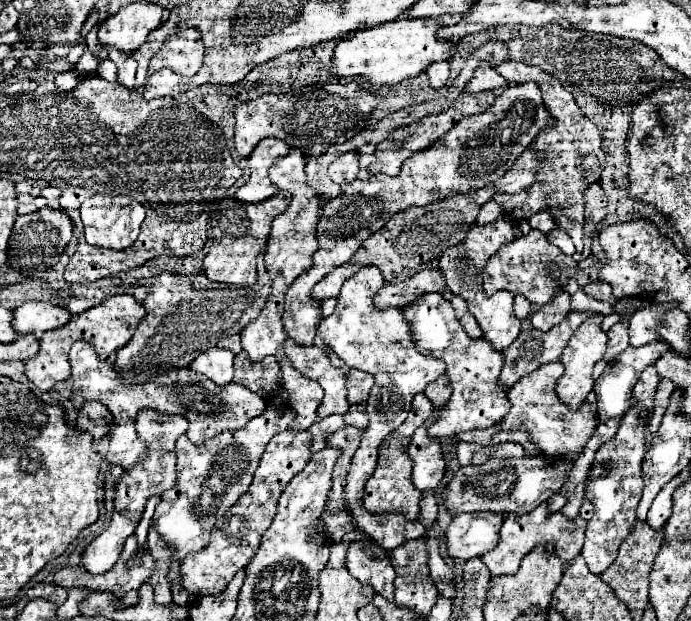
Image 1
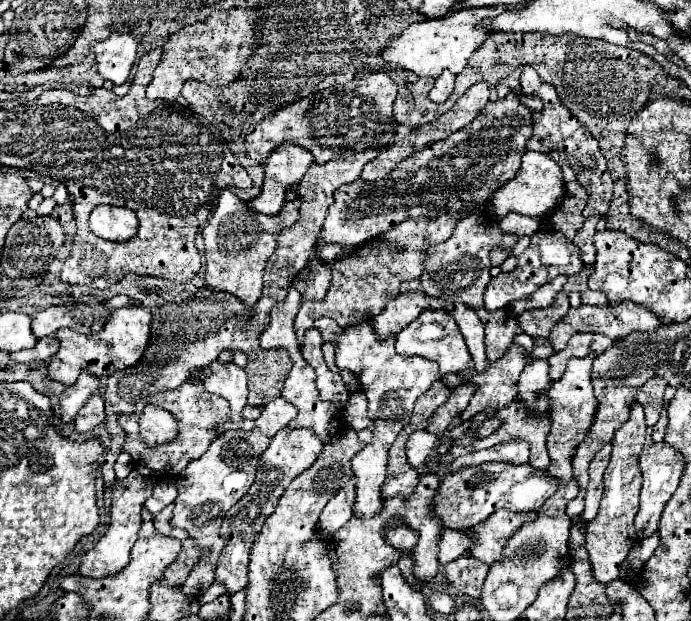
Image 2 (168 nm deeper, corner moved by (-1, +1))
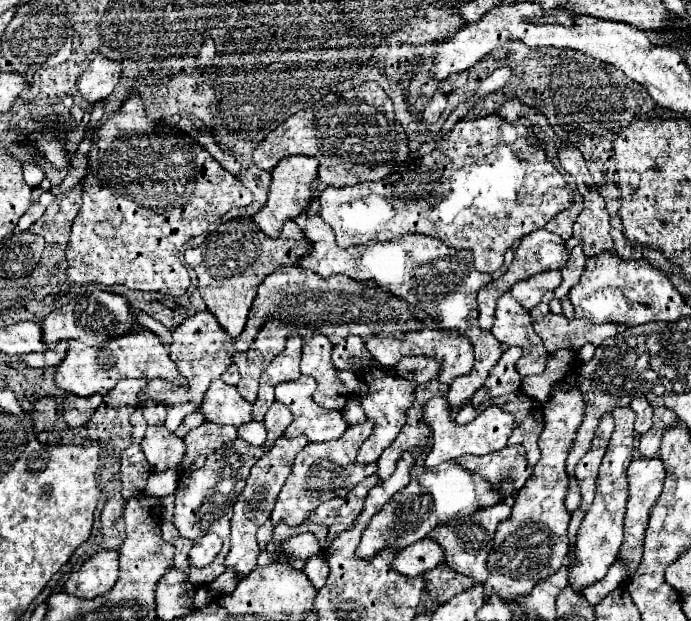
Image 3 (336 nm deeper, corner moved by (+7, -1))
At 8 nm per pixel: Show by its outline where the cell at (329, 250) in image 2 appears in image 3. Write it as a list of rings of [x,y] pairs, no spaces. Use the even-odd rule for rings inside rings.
[[[318,214],[306,220],[304,234],[308,236],[308,240],[312,240],[312,252],[304,256],[304,260],[300,260],[300,266],[310,268],[320,276],[344,274],[352,280],[372,280],[376,286],[424,310],[432,320],[438,322],[442,330],[460,334],[470,340],[474,348],[474,368],[466,376],[458,376],[458,380],[452,380],[446,394],[452,410],[466,404],[472,394],[482,388],[502,350],[500,342],[490,332],[484,332],[478,326],[477,293],[492,280],[492,274],[476,272],[470,252],[448,248],[446,244],[440,244],[440,240],[432,240],[430,236],[420,234],[404,234],[390,242],[372,242],[344,250],[336,246],[334,236],[330,236],[330,226],[322,218],[318,218]]]

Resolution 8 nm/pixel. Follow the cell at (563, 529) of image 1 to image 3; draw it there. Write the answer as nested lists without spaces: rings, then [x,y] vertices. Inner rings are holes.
[[[500,502],[500,504],[490,506],[490,508],[478,508],[472,516],[464,516],[464,518],[456,516],[454,520],[448,520],[448,524],[438,524],[428,534],[428,538],[436,540],[436,544],[440,544],[440,548],[444,550],[444,564],[448,564],[450,570],[460,572],[464,576],[470,576],[474,582],[484,584],[488,578],[486,558],[488,558],[488,552],[492,548],[494,530],[508,516],[510,516],[510,506],[506,502]]]

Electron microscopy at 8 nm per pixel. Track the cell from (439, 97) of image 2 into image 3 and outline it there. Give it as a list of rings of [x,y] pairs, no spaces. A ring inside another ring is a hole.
[[[436,94],[436,96],[428,102],[426,110],[422,112],[422,120],[424,120],[424,122],[428,122],[428,124],[434,124],[434,122],[442,116],[444,108],[446,108],[446,96]]]

